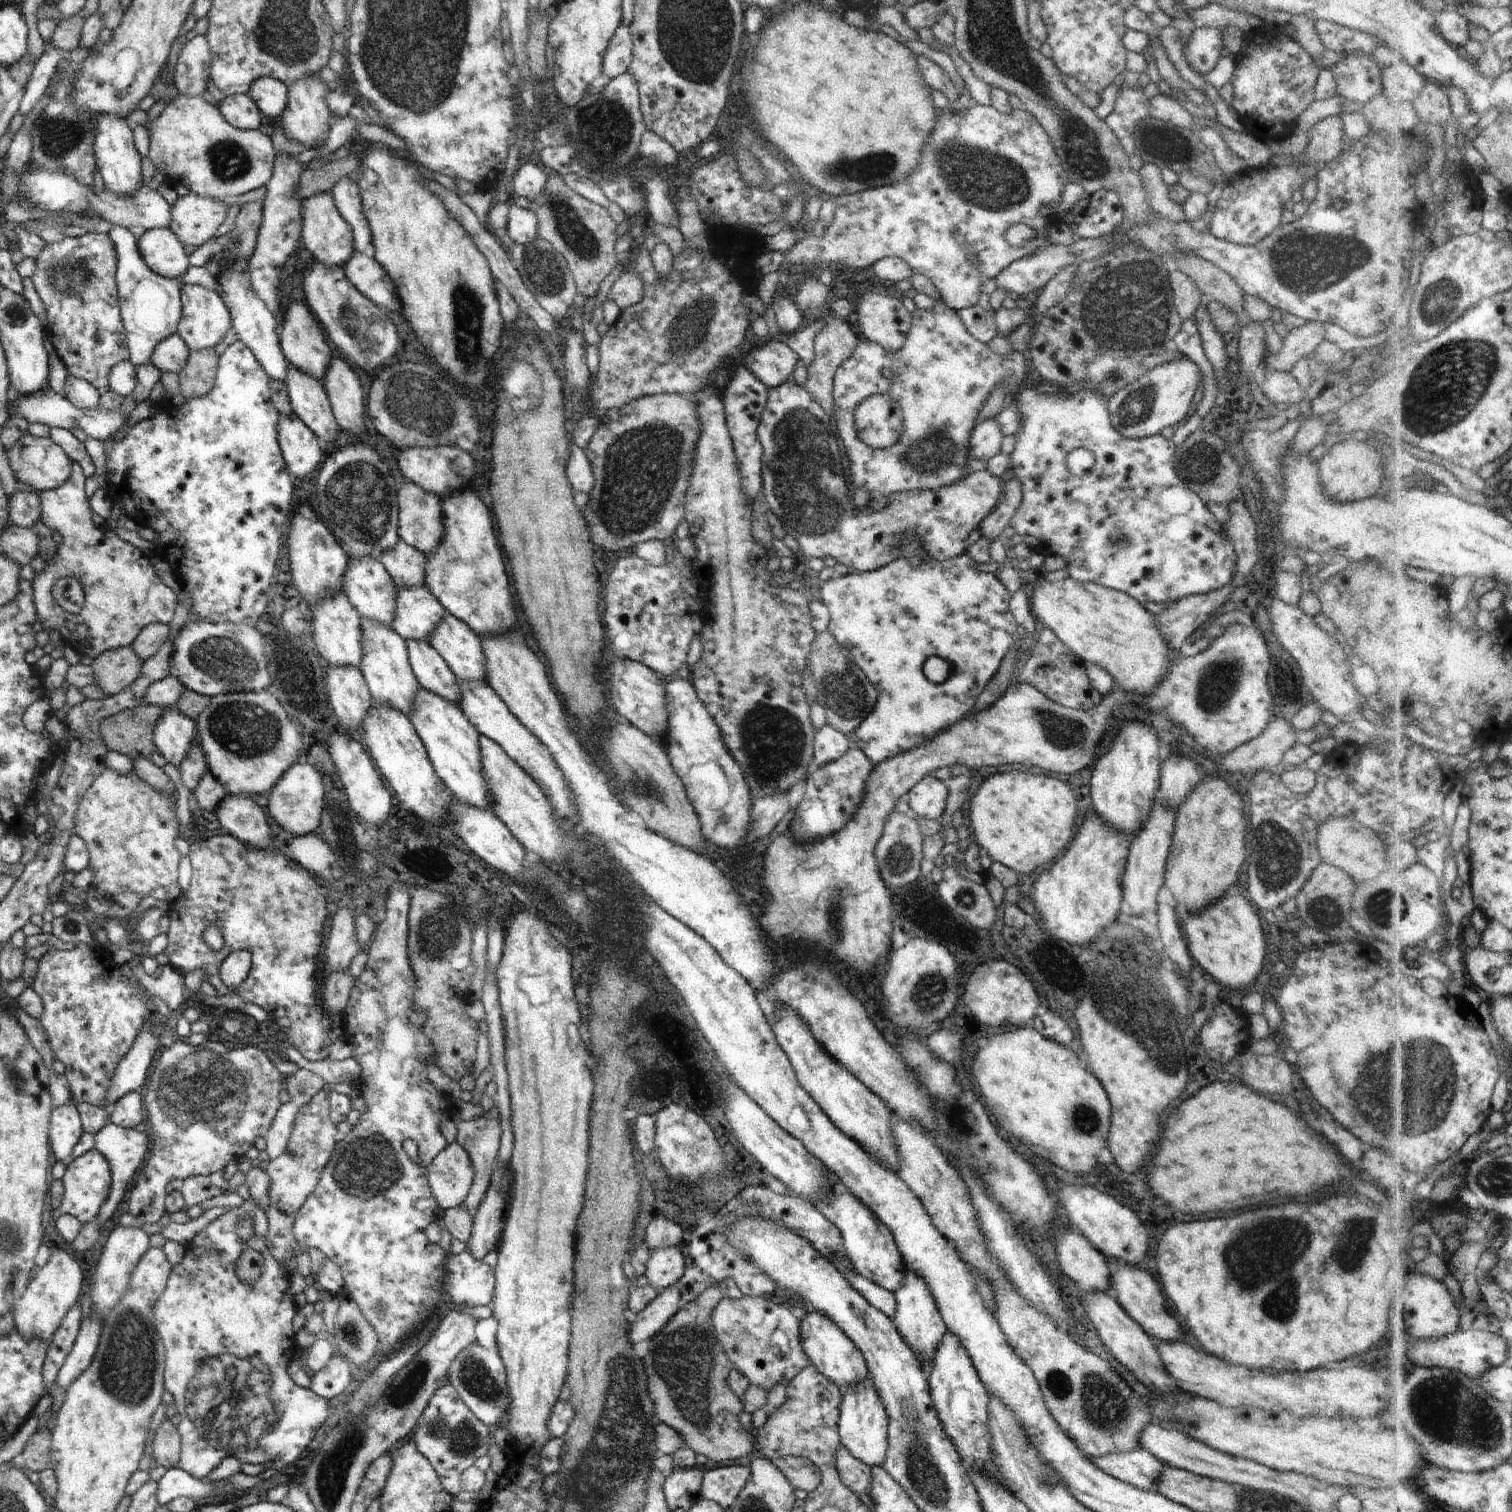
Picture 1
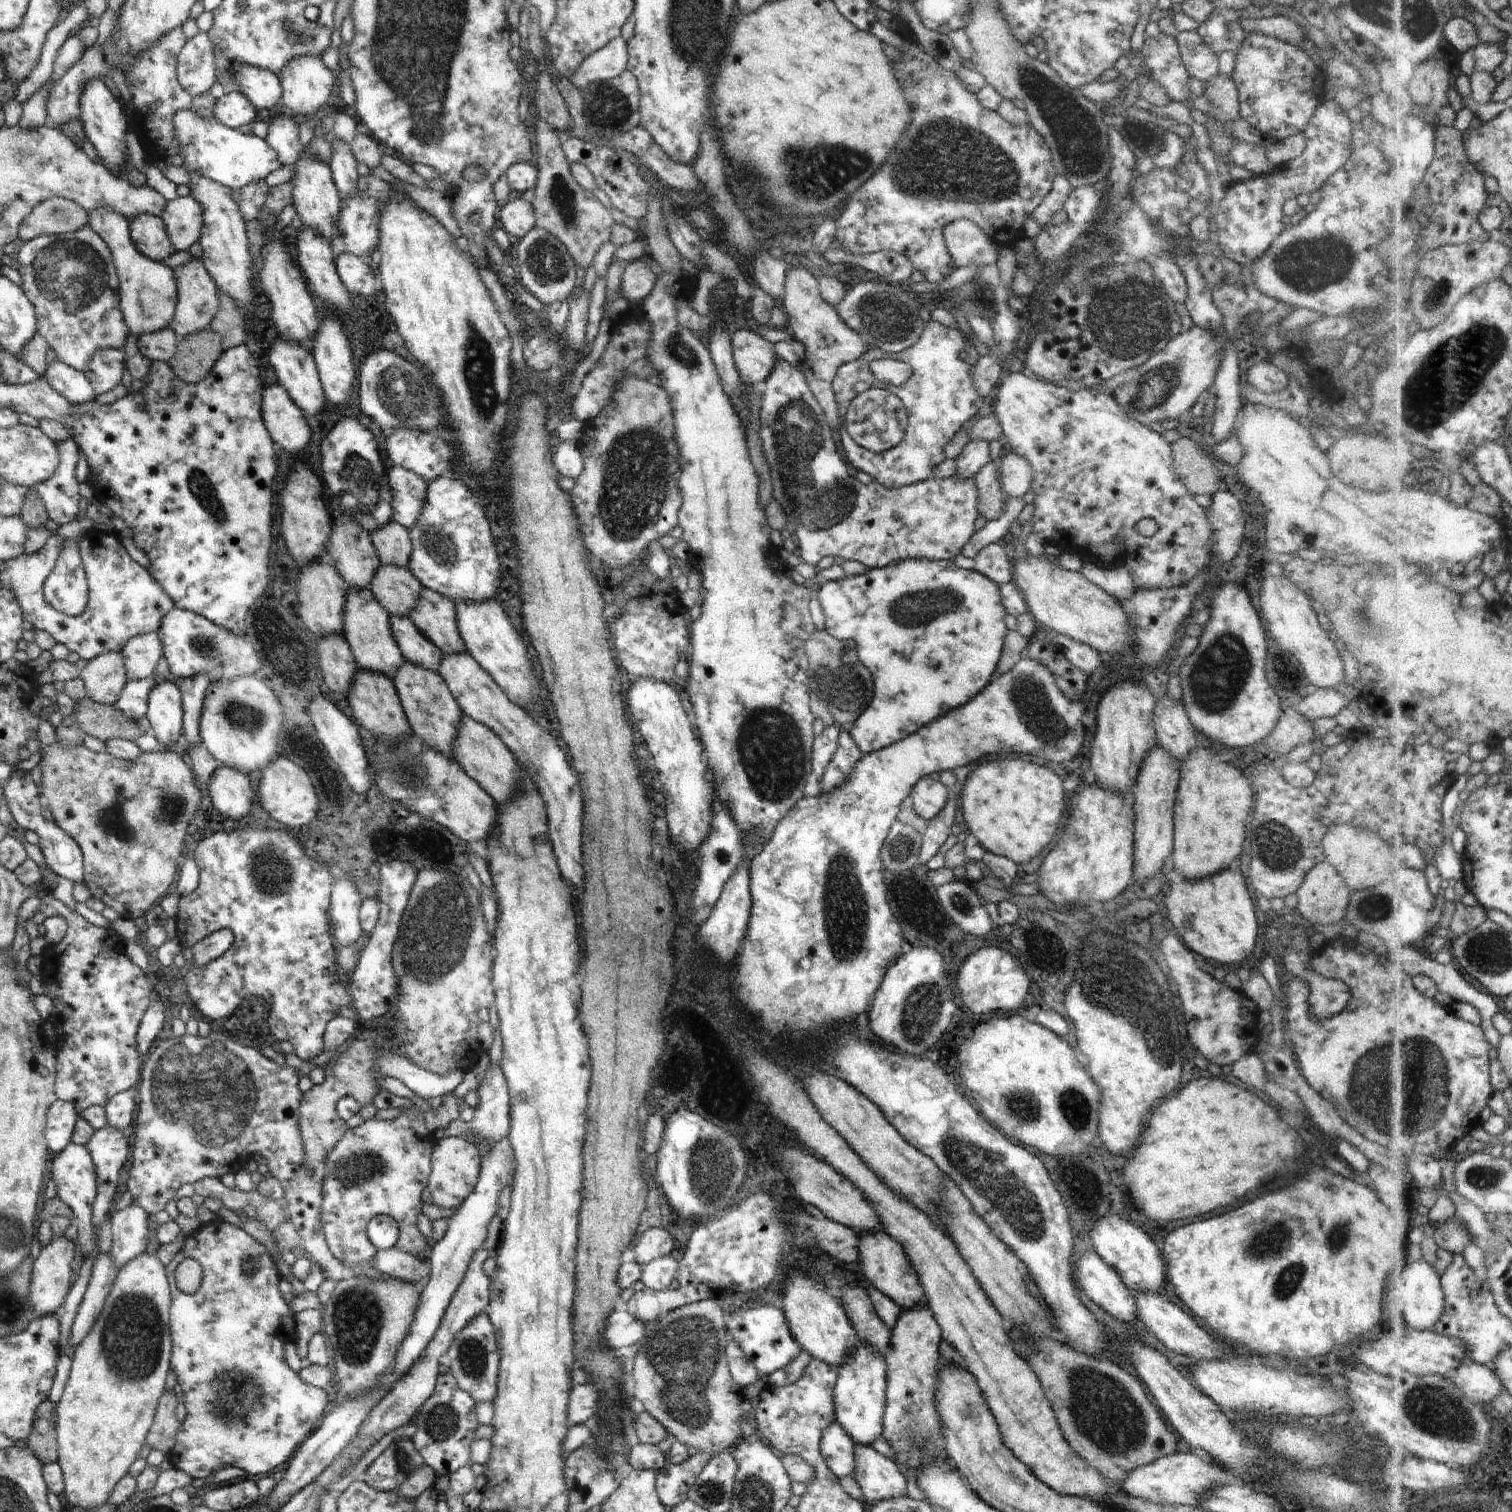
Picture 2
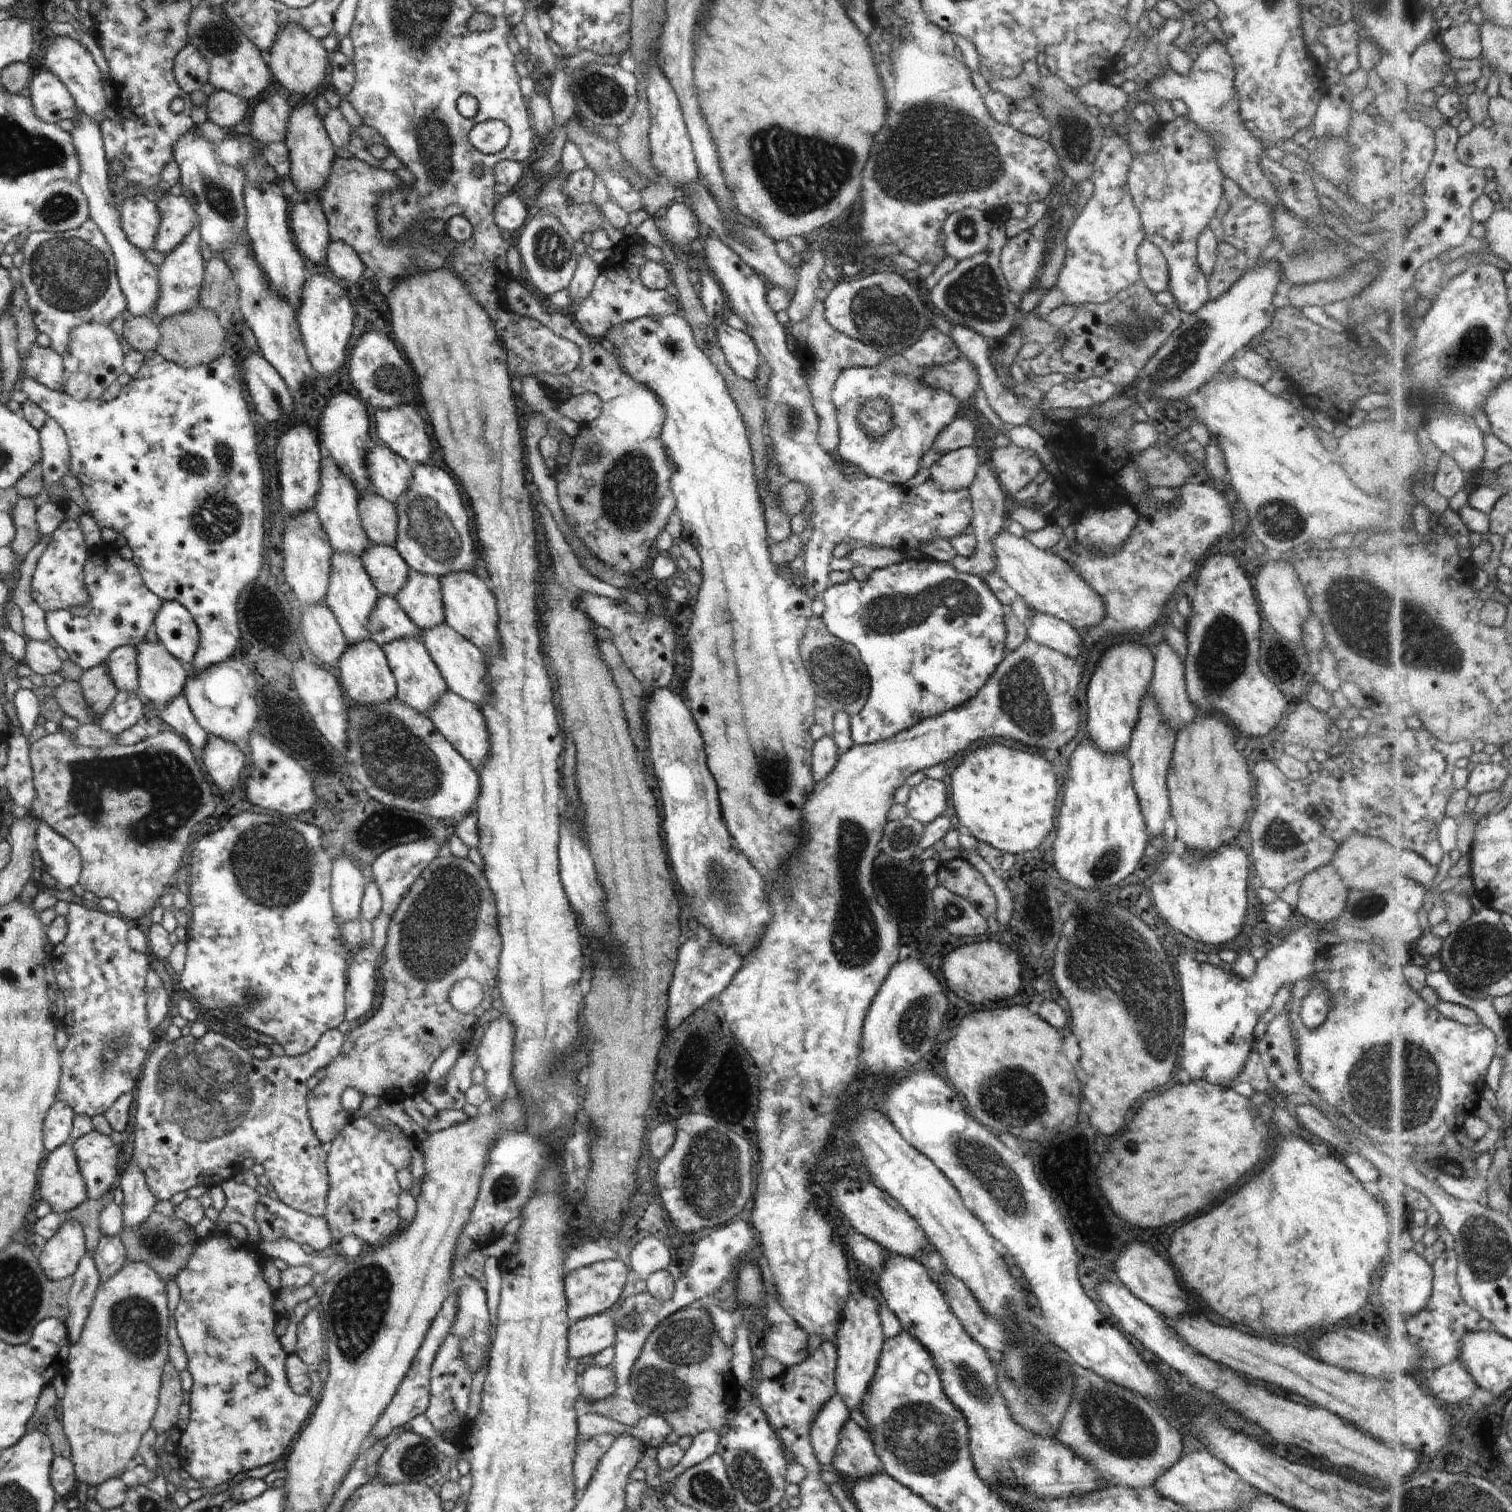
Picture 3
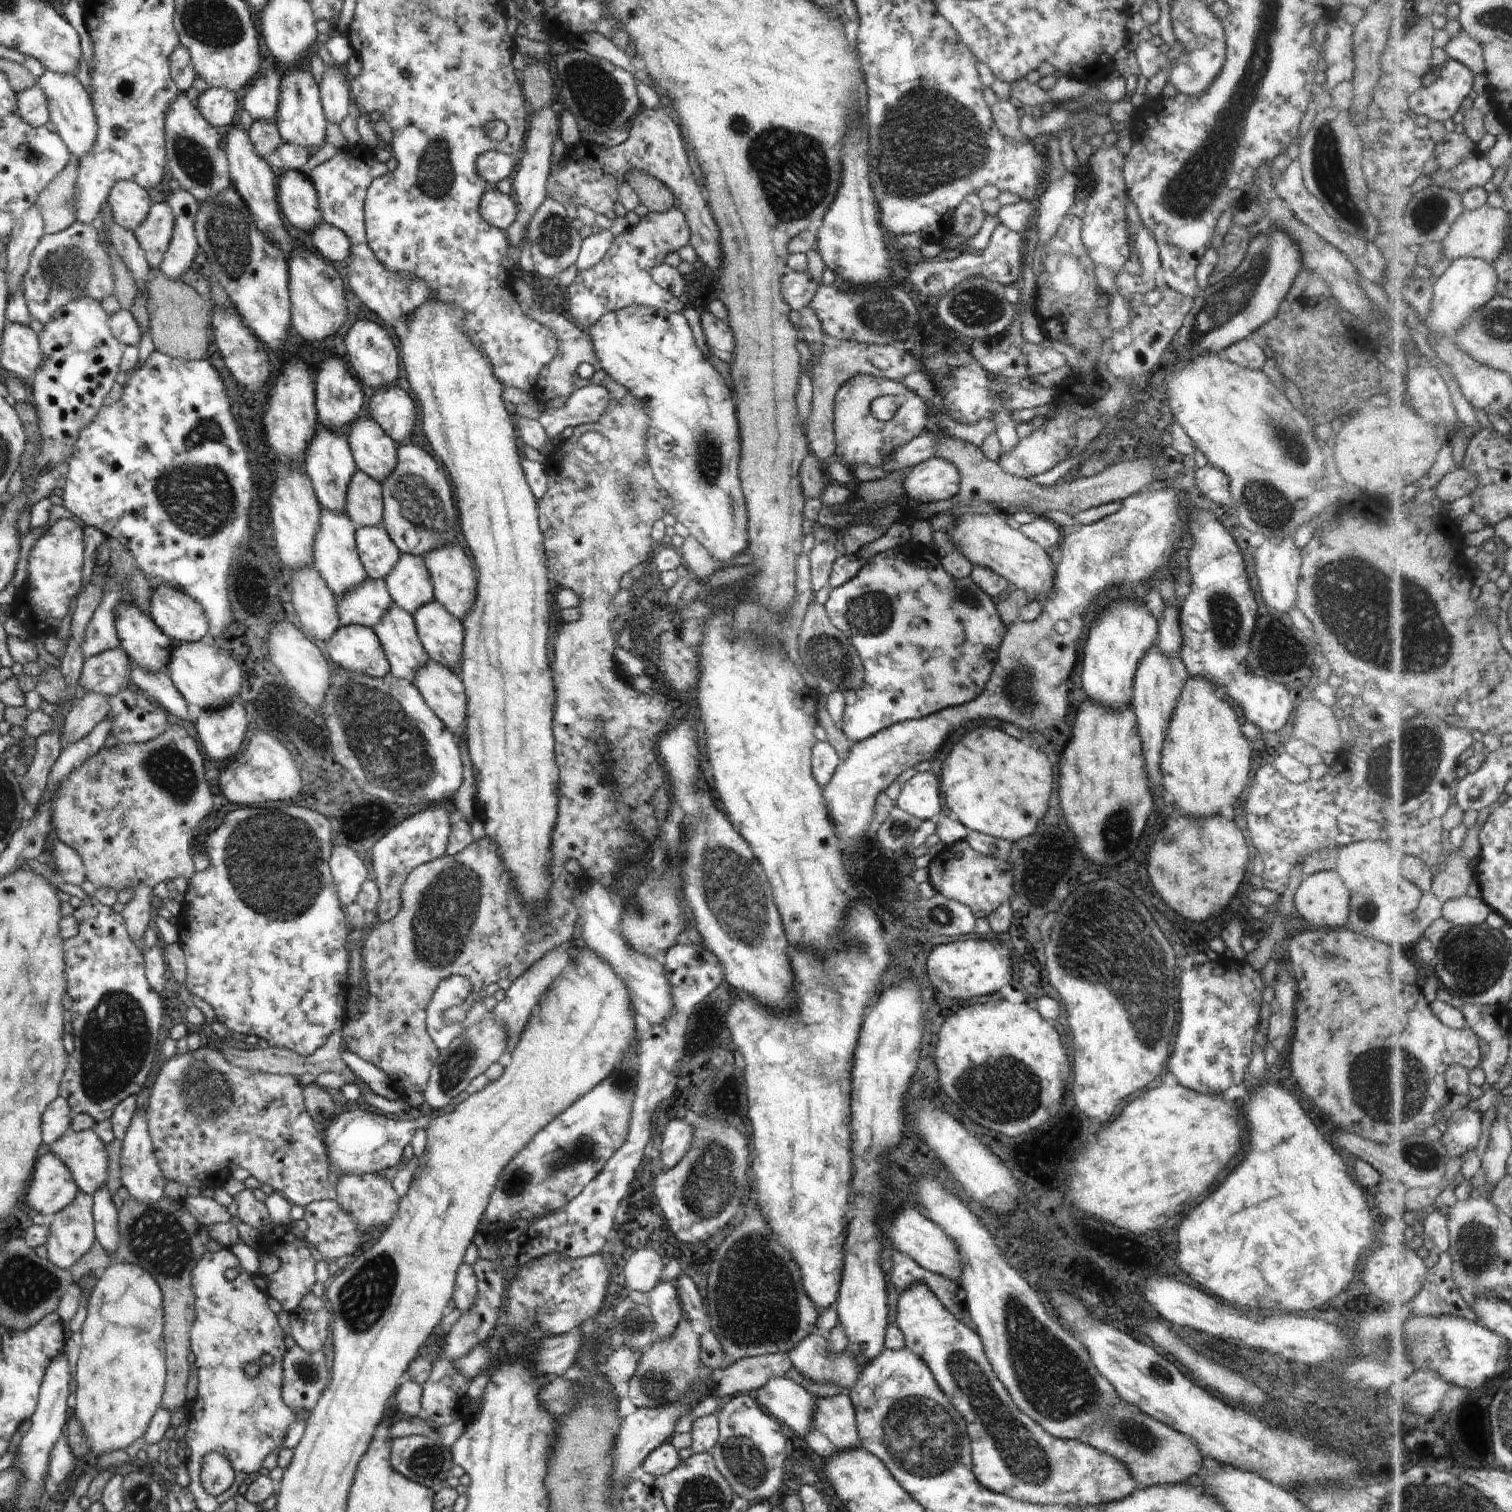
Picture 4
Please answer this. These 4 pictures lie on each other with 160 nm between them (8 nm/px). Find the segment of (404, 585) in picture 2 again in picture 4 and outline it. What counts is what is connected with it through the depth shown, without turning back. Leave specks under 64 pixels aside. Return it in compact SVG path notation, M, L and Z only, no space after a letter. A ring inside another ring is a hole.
M361 526L355 529L357 553L368 577L386 578L401 552L383 526Z

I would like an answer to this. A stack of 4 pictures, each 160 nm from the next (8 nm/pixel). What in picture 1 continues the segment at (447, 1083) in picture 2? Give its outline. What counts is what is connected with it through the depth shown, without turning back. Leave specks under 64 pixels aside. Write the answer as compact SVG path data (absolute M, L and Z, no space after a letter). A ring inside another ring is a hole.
M293 1046L287 1049L287 1054L292 1063L295 1063L299 1068L310 1070L329 1085L349 1083L360 1076L360 1064L354 1057L342 1061L330 1060L327 1057L325 1060L312 1063L305 1060Z

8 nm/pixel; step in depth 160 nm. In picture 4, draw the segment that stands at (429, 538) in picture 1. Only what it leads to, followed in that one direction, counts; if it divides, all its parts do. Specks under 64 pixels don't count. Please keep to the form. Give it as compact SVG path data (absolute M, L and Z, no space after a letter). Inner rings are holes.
M370 416L358 417L346 428L357 468L381 484L395 469L397 444Z

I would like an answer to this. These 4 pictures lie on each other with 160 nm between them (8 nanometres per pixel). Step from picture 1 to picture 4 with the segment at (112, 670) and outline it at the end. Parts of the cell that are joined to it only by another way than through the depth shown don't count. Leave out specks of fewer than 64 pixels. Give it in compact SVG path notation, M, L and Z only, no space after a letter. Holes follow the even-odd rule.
M86 693L81 700L75 700L61 730L61 752L68 745L83 739L99 722L107 718L110 710L107 698L105 694Z

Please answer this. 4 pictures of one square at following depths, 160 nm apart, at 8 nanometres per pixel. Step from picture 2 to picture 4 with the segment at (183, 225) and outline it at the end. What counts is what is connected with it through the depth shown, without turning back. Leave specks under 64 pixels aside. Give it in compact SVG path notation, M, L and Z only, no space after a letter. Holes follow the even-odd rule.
M165 202L154 203L147 214L147 220L133 230L151 268L155 266L154 262L157 262L157 266L161 264L163 254L168 250L174 230L174 217Z

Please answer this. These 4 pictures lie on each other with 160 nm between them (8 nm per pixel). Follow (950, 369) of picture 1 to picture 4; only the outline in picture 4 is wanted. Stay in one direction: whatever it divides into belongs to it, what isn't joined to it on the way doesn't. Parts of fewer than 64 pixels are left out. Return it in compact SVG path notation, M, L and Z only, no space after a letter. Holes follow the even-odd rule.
M858 375L851 378L835 394L833 423L836 450L833 459L839 460L848 468L853 468L855 464L860 463L881 467L881 464L889 459L889 454L894 449L932 427L928 417L929 405L931 404L928 400L912 393L901 381L870 375ZM884 395L902 398L894 416L887 421L876 419L870 411L872 400Z

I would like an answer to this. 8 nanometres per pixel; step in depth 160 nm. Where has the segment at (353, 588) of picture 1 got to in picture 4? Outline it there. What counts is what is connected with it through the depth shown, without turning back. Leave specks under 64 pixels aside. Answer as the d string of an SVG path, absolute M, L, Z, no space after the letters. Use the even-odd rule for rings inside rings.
M316 423L314 432L305 450L305 471L312 481L320 506L345 513L346 489L357 469L347 436L322 423Z

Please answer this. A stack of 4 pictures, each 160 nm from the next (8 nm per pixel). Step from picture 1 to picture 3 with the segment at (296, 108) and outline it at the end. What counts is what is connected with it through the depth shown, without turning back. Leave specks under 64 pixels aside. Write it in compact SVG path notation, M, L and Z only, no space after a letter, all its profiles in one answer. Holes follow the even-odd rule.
M289 22L278 31L277 37L263 59L271 70L272 78L278 80L292 94L299 94L304 98L312 97L325 86L329 52L322 47L321 41L314 38L309 30L302 28L298 23Z

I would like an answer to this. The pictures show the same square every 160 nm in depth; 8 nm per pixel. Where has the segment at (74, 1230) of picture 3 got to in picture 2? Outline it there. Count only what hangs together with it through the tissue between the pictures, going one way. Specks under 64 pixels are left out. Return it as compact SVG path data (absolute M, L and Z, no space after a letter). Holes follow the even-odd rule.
M73 1232L69 1234L54 1236L54 1240L45 1246L38 1258L33 1260L33 1272L31 1273L30 1294L28 1302L36 1312L36 1318L56 1314L62 1307L66 1296L72 1286L72 1260L74 1254L75 1236Z

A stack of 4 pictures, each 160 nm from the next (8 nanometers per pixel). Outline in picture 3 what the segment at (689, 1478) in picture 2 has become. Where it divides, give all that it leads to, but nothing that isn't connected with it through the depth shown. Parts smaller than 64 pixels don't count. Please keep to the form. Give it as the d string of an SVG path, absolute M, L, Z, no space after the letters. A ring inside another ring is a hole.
M706 1429L704 1432L697 1434L692 1441L691 1446L685 1451L680 1464L677 1464L669 1471L659 1472L659 1481L663 1484L660 1490L669 1493L667 1486L676 1478L679 1477L686 1469L691 1466L700 1464L710 1455L716 1453L719 1443L719 1433L714 1429Z

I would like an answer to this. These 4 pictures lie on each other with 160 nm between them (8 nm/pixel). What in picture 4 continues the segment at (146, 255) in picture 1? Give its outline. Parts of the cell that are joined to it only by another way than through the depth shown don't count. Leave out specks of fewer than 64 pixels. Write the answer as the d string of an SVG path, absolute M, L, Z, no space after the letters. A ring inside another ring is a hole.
M116 181L109 188L106 204L110 204L113 222L128 230L146 221L153 205L148 191L134 181Z

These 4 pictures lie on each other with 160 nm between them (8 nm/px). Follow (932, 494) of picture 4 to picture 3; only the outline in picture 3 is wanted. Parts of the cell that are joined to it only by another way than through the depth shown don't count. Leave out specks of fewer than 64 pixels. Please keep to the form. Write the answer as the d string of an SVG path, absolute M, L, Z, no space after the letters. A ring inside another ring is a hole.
M964 447L943 454L932 465L929 479L942 492L968 489L980 466L974 447Z

